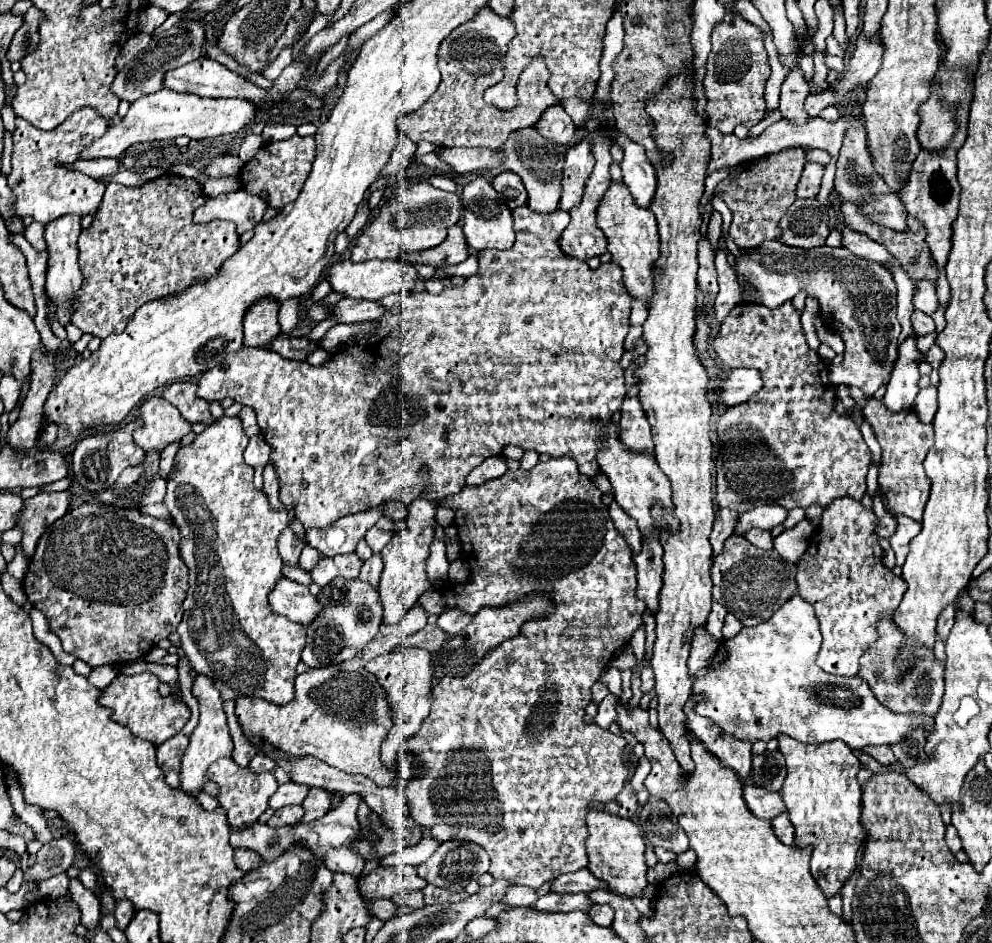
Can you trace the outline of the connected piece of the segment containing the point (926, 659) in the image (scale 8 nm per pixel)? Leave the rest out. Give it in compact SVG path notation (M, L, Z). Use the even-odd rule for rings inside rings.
M881 613L877 621L879 639L869 645L869 649L861 657L859 677L865 679L881 705L885 705L893 713L923 713L923 715L937 715L943 697L943 661L939 661L933 649L925 647L917 639L905 637L893 621L891 613ZM903 645L913 649L911 659L899 659L899 649Z

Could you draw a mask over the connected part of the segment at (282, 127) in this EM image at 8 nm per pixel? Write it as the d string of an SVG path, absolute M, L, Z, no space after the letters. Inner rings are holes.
M267 123L263 129L263 139L265 141L279 141L279 139L289 139L291 135L297 133L297 127L287 123Z

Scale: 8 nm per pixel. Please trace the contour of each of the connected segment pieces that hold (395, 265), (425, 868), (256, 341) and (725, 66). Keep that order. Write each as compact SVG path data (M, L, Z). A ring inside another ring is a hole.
M371 259L371 261L361 261L361 263L353 263L353 261L339 261L335 265L331 265L327 277L325 277L333 291L345 295L345 297L353 297L353 299L381 299L383 295L401 291L401 289L413 289L417 283L417 271L411 265L405 265L403 261L379 261L379 259Z
M453 839L441 843L439 849L417 867L417 873L431 885L461 891L471 877L479 879L487 869L489 855L483 847Z
M259 299L247 309L247 315L243 317L247 347L265 347L271 339L275 339L281 333L277 321L279 307L281 303L275 303L275 299Z
M727 11L711 31L711 53L703 79L707 97L705 113L709 125L717 127L721 133L733 133L739 123L753 127L765 117L765 83L771 75L769 57L763 45L765 37L767 35L757 25L731 11Z

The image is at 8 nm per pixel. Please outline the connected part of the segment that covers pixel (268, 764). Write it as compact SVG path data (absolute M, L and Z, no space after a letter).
M255 755L255 757L251 757L251 761L249 761L249 769L253 771L253 773L263 773L263 771L273 771L277 765L269 759L269 757L265 757L265 755Z

